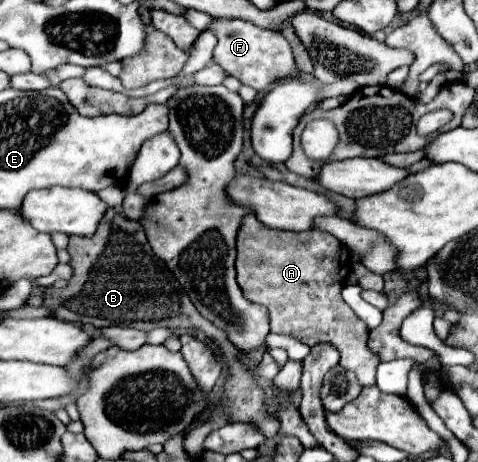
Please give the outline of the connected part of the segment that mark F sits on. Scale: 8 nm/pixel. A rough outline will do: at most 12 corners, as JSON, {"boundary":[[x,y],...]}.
{"boundary":[[214,20],[216,64],[258,92],[300,74],[280,32]]}

